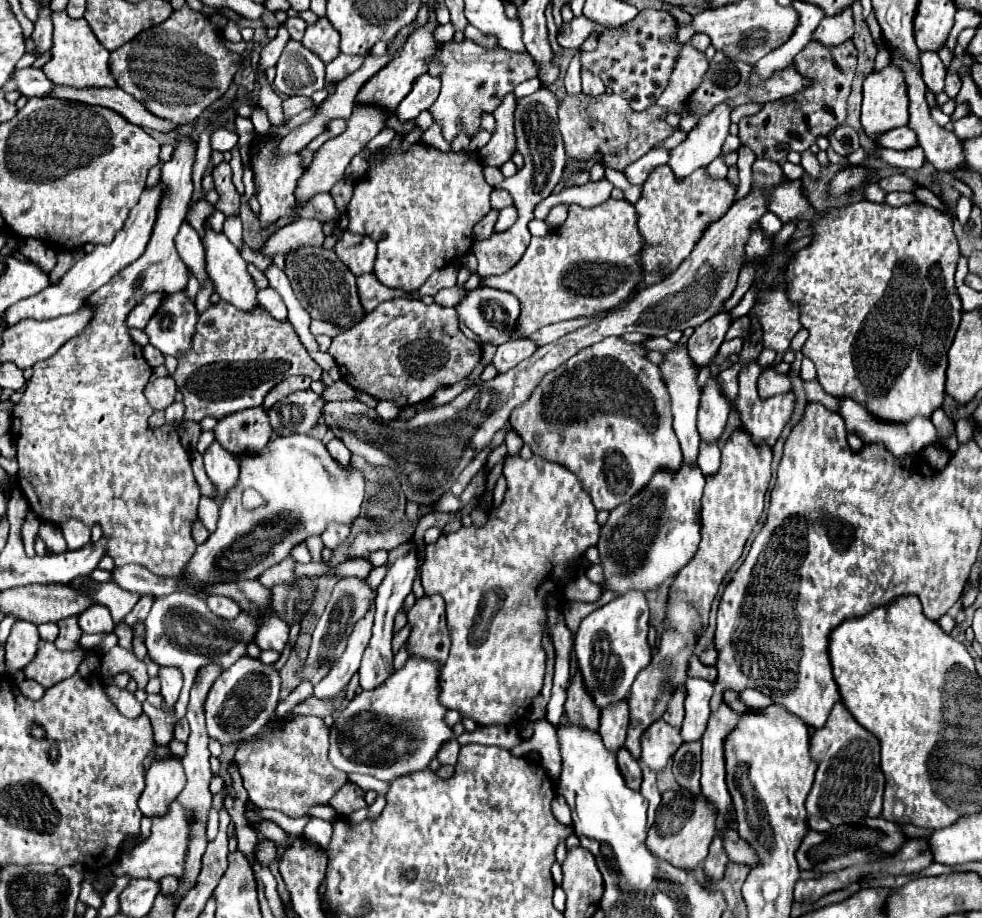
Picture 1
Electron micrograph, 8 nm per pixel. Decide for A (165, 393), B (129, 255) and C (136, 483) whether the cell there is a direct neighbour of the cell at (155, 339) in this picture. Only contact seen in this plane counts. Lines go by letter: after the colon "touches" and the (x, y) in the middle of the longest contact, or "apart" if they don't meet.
A: apart
B: apart
C: touches (174, 291)

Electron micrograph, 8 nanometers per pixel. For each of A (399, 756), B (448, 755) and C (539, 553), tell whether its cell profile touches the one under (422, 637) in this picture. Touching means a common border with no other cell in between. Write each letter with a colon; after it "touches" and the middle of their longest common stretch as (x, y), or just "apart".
A: touches (426, 659)
B: apart
C: touches (445, 623)

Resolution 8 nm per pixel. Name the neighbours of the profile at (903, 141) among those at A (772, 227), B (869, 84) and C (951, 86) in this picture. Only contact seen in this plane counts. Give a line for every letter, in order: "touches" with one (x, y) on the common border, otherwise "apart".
A: apart
B: touches (889, 130)
C: apart

